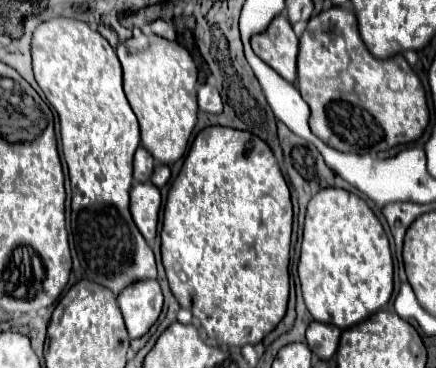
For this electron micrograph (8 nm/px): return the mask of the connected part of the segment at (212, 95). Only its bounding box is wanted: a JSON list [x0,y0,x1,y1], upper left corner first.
[199,85,223,114]

